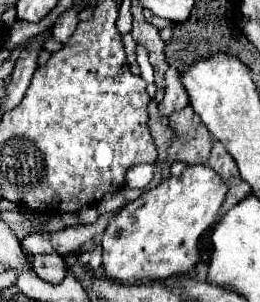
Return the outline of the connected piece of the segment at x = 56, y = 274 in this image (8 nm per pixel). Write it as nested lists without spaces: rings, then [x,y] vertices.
[[[37,254],[37,256],[33,256],[31,264],[33,264],[33,270],[37,272],[37,276],[47,280],[49,284],[61,284],[63,276],[67,274],[67,266],[63,264],[63,258],[59,254],[49,254],[49,256]]]

